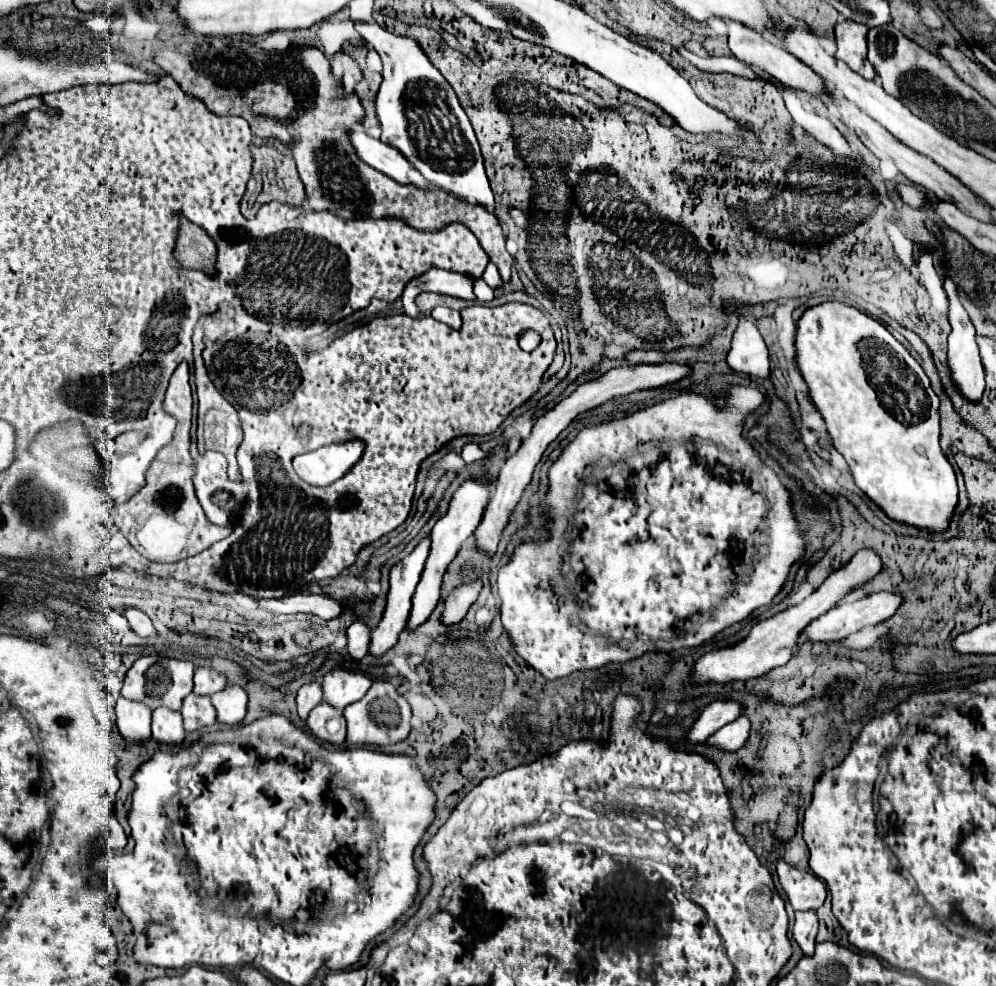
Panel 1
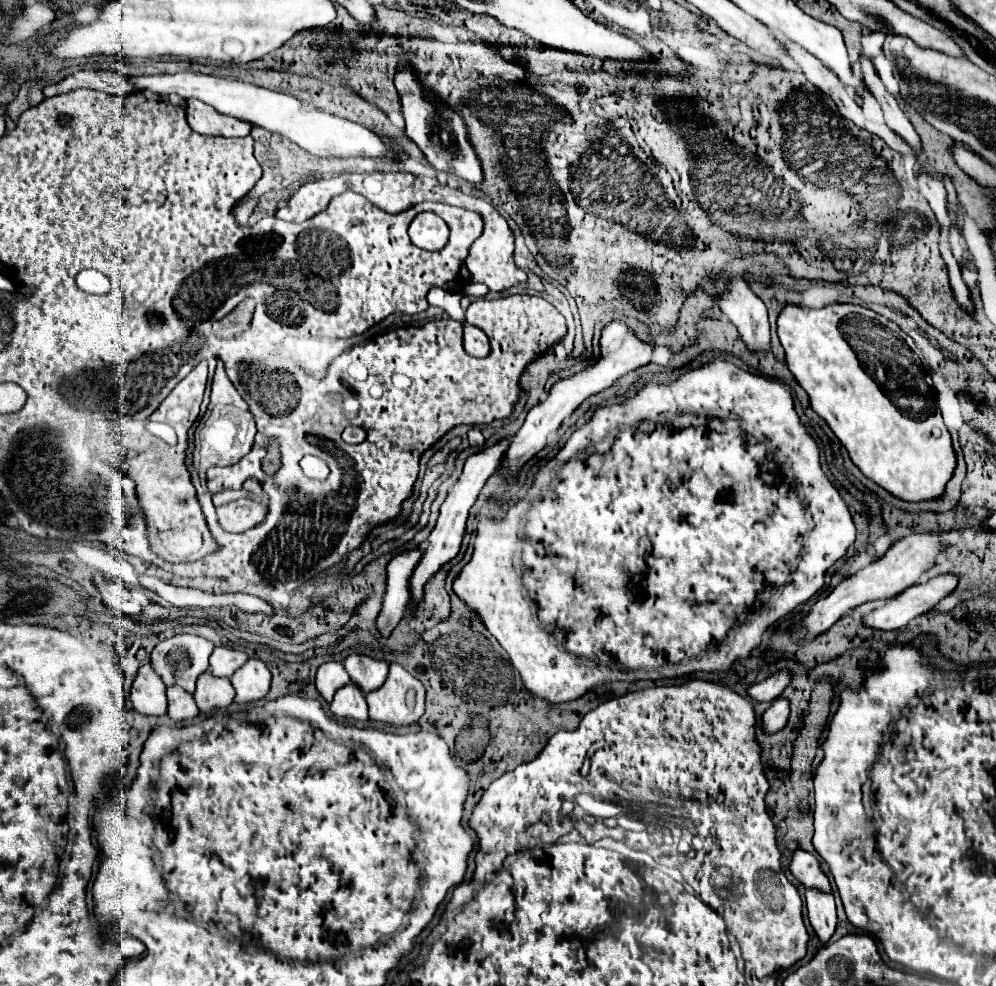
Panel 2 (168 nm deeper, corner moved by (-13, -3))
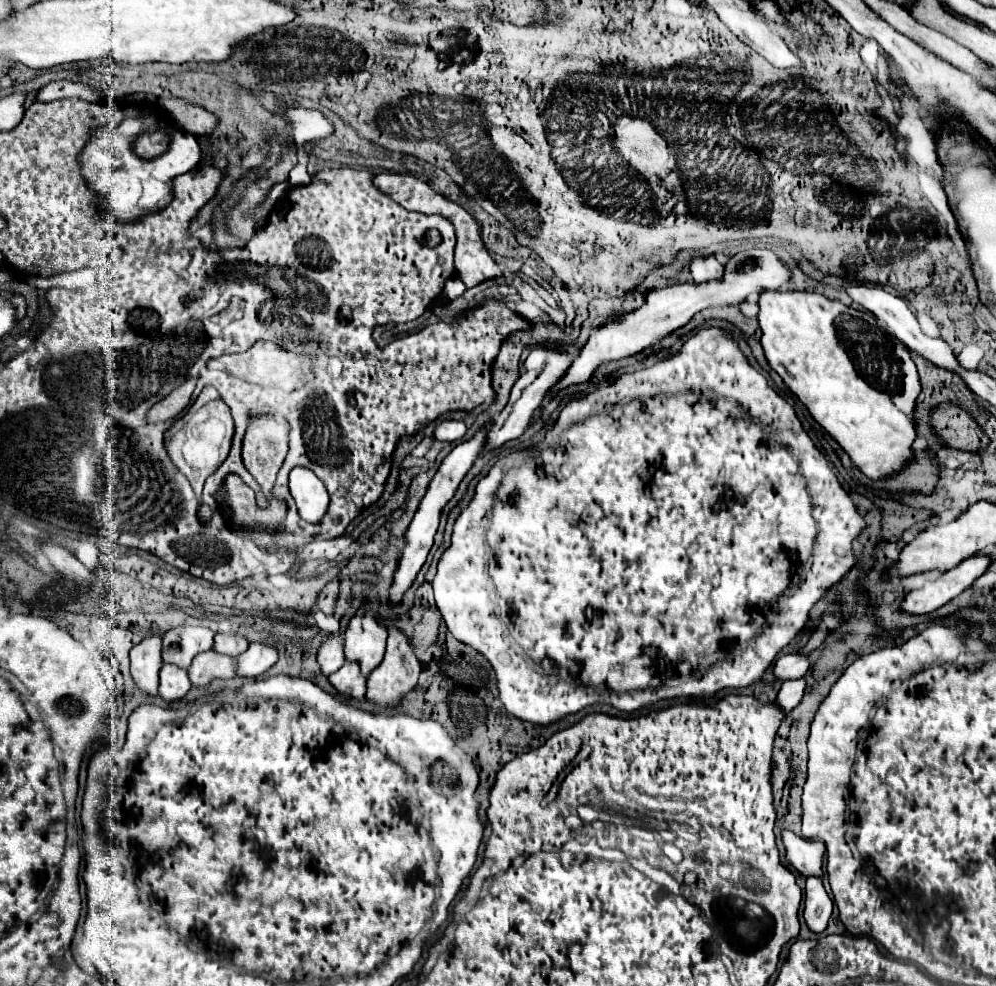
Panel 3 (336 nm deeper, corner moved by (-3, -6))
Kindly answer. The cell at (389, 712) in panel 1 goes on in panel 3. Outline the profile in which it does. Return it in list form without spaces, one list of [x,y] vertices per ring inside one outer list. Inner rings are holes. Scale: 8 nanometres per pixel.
[[[389,627],[389,639],[387,639],[387,651],[385,657],[381,661],[381,665],[377,665],[371,673],[369,673],[369,687],[367,687],[367,697],[373,699],[375,703],[381,703],[385,707],[395,707],[401,699],[401,695],[409,693],[415,689],[417,685],[417,677],[421,673],[421,663],[417,661],[413,647],[409,643],[409,637],[397,629],[397,627]]]

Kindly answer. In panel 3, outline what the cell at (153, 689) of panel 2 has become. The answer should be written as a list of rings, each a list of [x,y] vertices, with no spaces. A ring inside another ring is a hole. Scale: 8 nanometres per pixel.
[[[151,635],[131,649],[131,675],[137,685],[151,695],[157,693],[159,669],[163,667],[161,641],[163,635]]]

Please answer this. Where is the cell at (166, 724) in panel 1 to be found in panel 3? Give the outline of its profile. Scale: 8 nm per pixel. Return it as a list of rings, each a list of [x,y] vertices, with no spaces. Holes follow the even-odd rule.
[[[167,663],[161,667],[161,685],[159,693],[165,701],[177,701],[185,697],[185,693],[191,689],[189,671],[183,667],[177,667],[173,663]]]

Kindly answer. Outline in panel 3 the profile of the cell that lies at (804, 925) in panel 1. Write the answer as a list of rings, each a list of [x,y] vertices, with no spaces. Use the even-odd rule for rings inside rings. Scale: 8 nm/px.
[[[807,877],[807,887],[805,887],[805,909],[803,917],[809,925],[811,931],[821,933],[827,927],[827,921],[833,911],[833,901],[827,895],[821,877]]]

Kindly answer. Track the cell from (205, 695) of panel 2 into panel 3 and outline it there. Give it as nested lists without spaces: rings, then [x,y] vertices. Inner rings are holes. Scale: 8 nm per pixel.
[[[203,651],[197,653],[191,667],[189,667],[189,675],[191,675],[191,683],[193,685],[209,685],[213,679],[229,679],[235,677],[235,663],[237,659],[231,655],[223,655],[217,651]]]

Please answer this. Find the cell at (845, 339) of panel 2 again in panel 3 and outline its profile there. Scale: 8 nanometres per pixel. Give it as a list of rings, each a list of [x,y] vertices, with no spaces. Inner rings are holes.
[[[761,291],[757,319],[763,333],[763,353],[773,371],[777,371],[815,421],[827,429],[869,479],[897,473],[911,461],[911,443],[915,441],[915,399],[921,391],[919,375],[905,345],[899,339],[889,337],[871,313],[847,307],[841,301],[831,301],[815,291]]]

